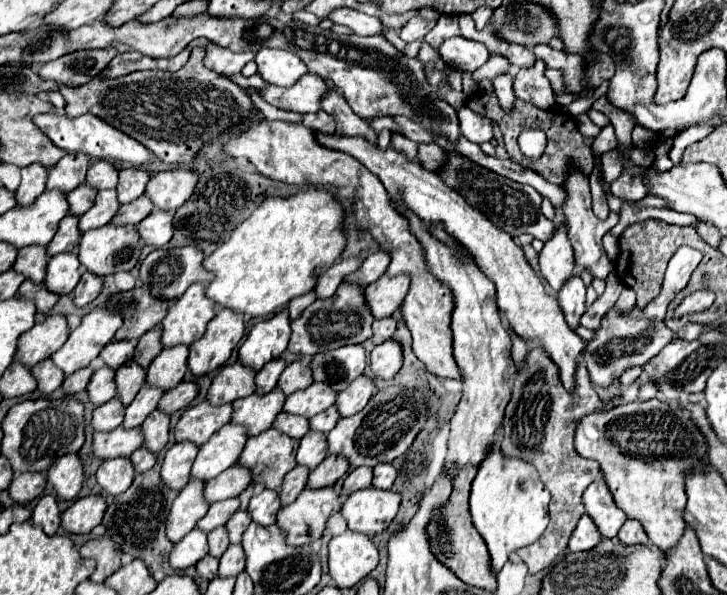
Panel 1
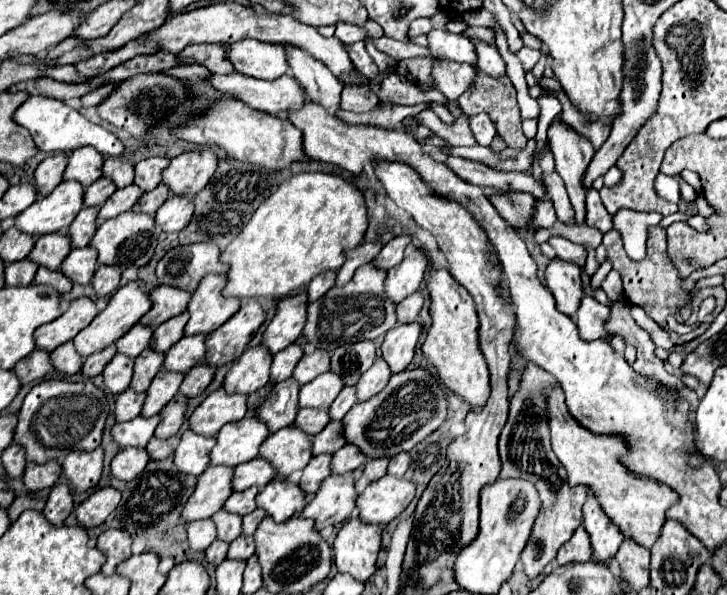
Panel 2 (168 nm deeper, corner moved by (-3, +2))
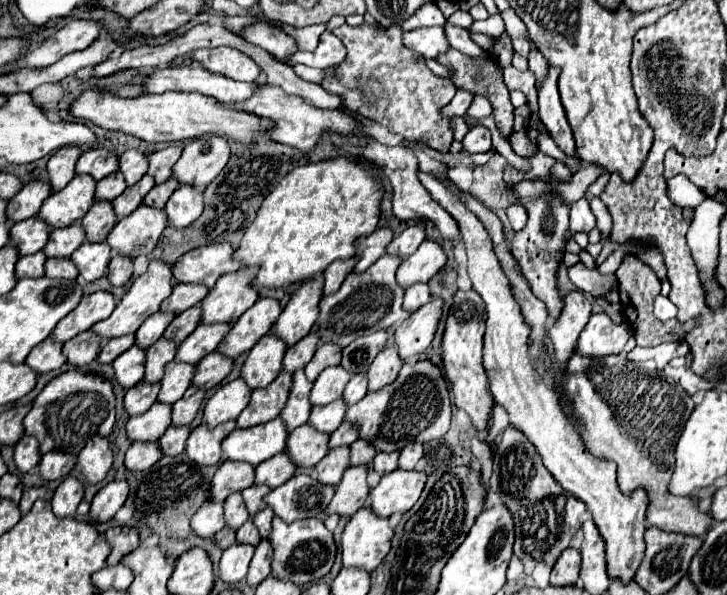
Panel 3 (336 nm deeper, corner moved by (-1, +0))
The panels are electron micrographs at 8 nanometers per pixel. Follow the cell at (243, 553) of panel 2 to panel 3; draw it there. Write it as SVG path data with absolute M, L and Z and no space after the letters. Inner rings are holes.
M251 518L237 530L237 542L241 544L251 544L251 546L257 546L261 542L261 536L257 532L257 528L253 526Z

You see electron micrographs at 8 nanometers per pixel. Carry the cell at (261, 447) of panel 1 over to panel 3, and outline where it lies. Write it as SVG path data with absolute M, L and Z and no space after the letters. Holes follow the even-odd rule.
M303 424L293 432L289 432L287 454L291 456L295 466L311 468L329 452L327 440L329 440L329 434L317 432L313 426Z

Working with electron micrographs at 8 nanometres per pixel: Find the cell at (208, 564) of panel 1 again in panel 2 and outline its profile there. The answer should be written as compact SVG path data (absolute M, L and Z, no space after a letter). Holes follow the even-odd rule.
M215 540L215 542L209 546L209 550L205 550L205 554L207 554L207 562L215 566L215 564L219 564L221 560L225 560L225 556L227 556L227 548L229 548L227 542L223 542L223 540Z

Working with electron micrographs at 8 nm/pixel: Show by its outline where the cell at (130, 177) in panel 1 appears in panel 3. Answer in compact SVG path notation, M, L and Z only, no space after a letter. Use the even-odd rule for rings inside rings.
M171 144L169 148L163 148L163 150L153 152L149 156L149 170L147 170L147 174L151 174L155 178L155 184L163 184L171 176L171 168L179 160L181 150L183 150L181 146Z

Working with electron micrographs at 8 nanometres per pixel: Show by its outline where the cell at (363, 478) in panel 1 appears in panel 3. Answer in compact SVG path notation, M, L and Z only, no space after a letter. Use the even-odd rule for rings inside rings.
M379 452L375 456L375 460L373 460L373 470L377 474L385 476L385 474L389 474L389 472L393 472L397 468L397 458L399 458L399 452L391 452L391 454Z

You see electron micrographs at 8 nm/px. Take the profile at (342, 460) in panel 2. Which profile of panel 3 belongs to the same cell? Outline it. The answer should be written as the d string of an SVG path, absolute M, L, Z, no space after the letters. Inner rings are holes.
M361 438L357 442L353 442L349 448L351 448L351 458L349 458L351 466L359 466L359 464L367 466L373 462L373 458L377 454L375 448L367 440L361 440Z

